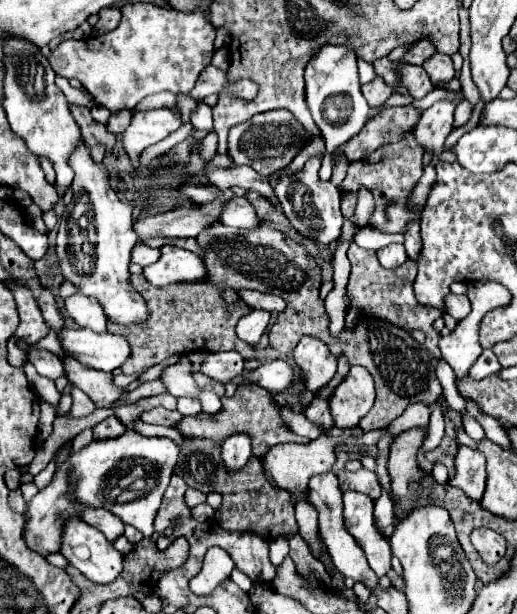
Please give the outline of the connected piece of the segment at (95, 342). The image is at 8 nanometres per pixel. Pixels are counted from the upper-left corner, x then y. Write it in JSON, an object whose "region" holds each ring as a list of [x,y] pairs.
{"region":[[[65,328],[61,332],[61,344],[67,354],[75,356],[81,364],[87,364],[95,370],[109,370],[121,368],[125,360],[131,356],[129,342],[111,332],[93,332],[93,330],[71,330]]]}

